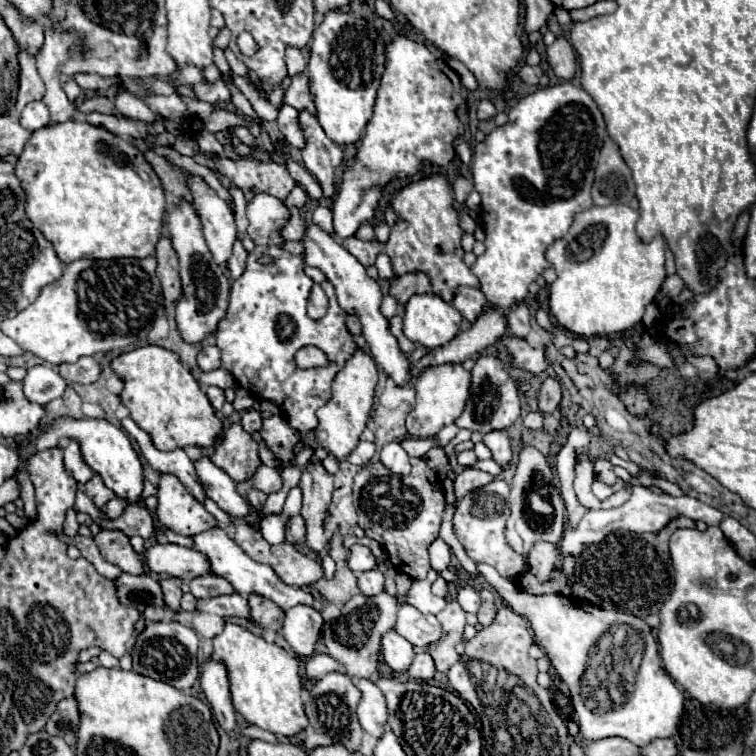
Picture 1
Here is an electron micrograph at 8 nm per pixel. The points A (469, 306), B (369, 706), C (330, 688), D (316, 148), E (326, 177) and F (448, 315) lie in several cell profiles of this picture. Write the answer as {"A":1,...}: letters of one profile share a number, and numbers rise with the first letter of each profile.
{"A":1,"B":2,"C":3,"D":4,"E":4,"F":5}

